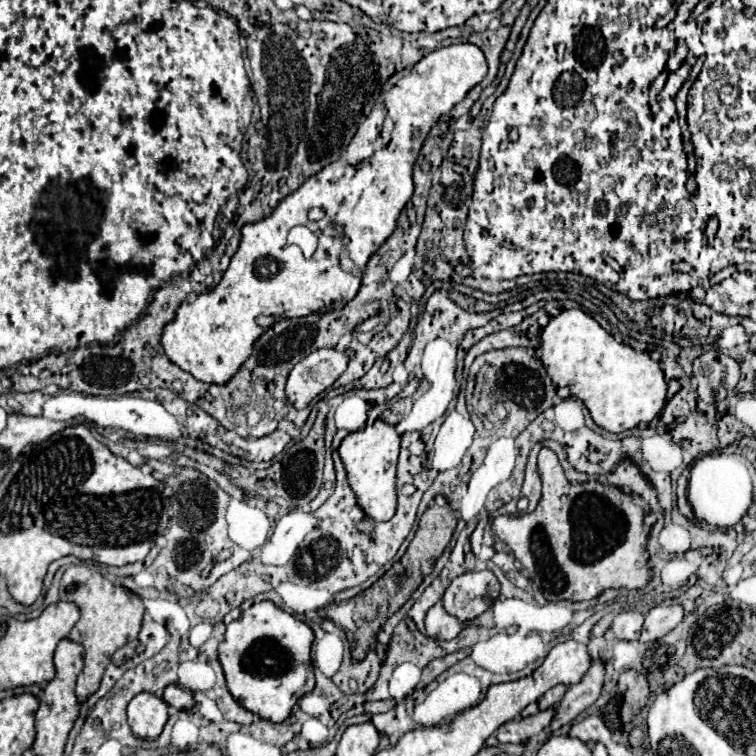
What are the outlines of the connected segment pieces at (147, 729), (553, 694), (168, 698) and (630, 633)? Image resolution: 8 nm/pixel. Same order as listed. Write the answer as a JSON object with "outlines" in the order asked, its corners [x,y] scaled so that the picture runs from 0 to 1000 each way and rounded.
{"outlines":[[[[183,917],[167,943],[175,970],[185,978],[209,978],[222,954],[222,933],[201,917]]],[[[735,906],[735,909],[730,909],[730,911],[725,911],[714,925],[712,925],[712,935],[714,935],[714,940],[720,940],[720,938],[728,938],[728,935],[733,935],[735,930],[741,930],[741,925],[746,922],[746,917],[749,917],[749,906]]],[[[222,906],[220,911],[217,911],[217,919],[214,919],[214,925],[225,933],[225,935],[230,935],[230,938],[254,938],[257,933],[259,933],[259,927],[257,927],[257,922],[254,922],[254,914],[251,911],[241,911],[241,909],[235,909],[235,906]]],[[[825,808],[817,811],[810,821],[810,835],[817,845],[844,845],[847,835],[849,835],[849,824],[852,824],[852,813],[844,808]]]]}

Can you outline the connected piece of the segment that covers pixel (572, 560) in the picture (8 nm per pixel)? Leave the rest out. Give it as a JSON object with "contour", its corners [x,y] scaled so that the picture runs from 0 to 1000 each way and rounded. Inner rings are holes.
{"contour":[[[717,591],[712,602],[712,626],[717,631],[717,660],[704,679],[696,681],[659,681],[651,687],[651,705],[667,716],[680,737],[696,753],[698,766],[704,766],[720,784],[725,795],[780,795],[788,792],[802,779],[849,779],[860,769],[860,755],[854,750],[852,724],[857,708],[852,705],[852,676],[831,655],[815,644],[796,642],[791,636],[775,636],[754,642],[735,599]]]}

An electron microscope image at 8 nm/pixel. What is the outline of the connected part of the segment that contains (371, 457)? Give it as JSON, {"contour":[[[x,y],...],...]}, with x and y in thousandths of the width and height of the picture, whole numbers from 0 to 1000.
{"contour":[[[505,554],[484,562],[476,570],[460,573],[447,591],[450,607],[455,612],[460,642],[466,644],[474,668],[495,689],[513,689],[524,679],[524,612],[529,597],[529,575],[524,567]]]}

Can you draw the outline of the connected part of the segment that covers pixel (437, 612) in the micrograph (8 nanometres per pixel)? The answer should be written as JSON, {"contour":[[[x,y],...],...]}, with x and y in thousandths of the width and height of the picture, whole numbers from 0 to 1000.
{"contour":[[[577,798],[563,811],[563,840],[571,845],[601,845],[611,835],[611,824],[593,813],[585,798]]]}

